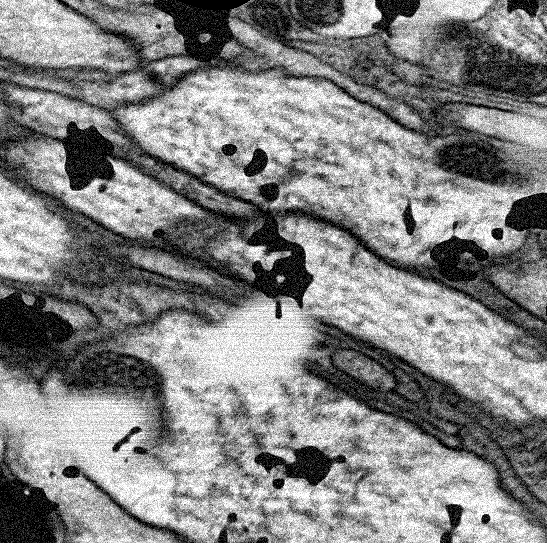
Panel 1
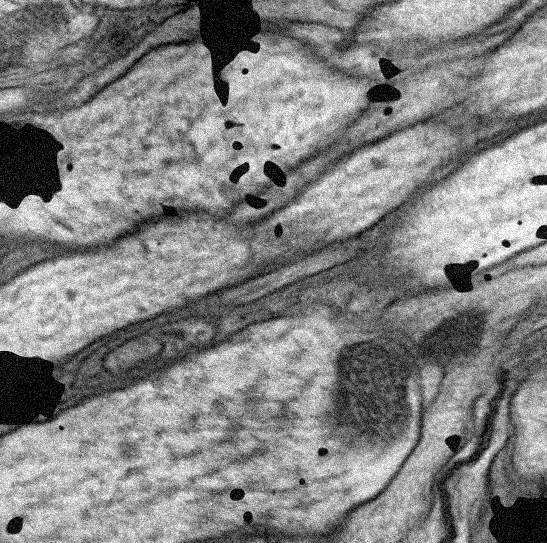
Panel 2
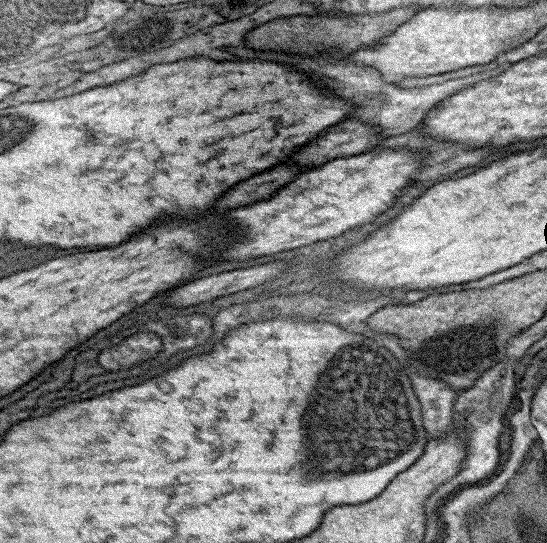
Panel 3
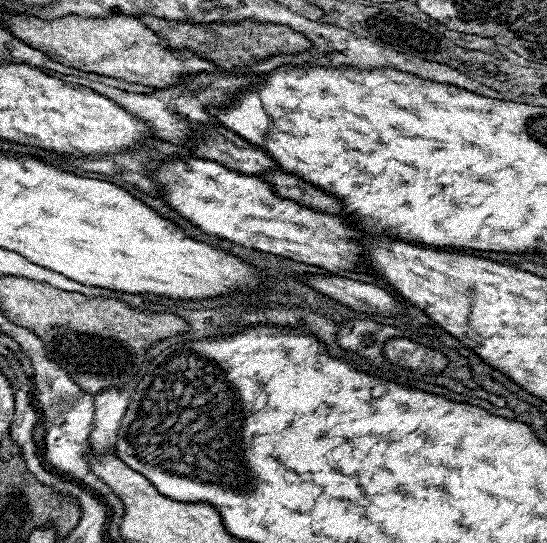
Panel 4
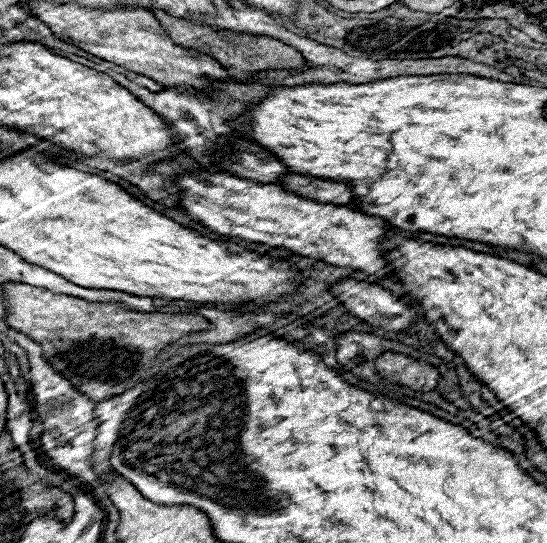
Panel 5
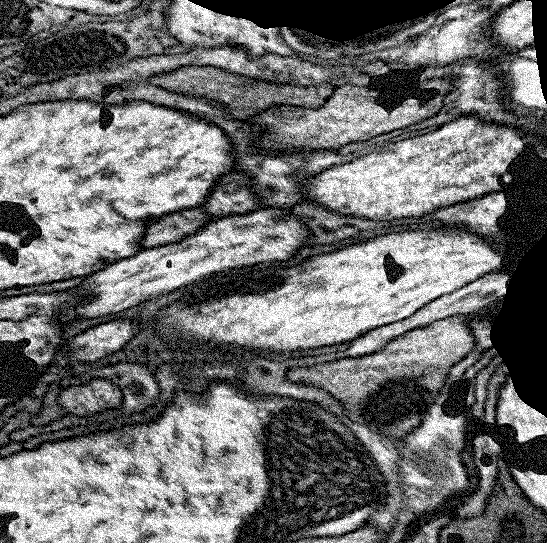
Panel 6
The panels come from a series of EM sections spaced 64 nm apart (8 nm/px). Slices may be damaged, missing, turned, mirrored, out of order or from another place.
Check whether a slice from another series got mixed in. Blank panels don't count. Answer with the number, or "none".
none

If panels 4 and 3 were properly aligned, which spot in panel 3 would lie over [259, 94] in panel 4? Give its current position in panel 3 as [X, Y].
[287, 94]

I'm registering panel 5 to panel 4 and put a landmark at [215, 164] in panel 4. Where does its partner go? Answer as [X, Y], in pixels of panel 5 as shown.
[213, 168]

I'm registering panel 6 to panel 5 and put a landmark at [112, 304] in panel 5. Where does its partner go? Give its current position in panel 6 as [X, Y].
[382, 340]

